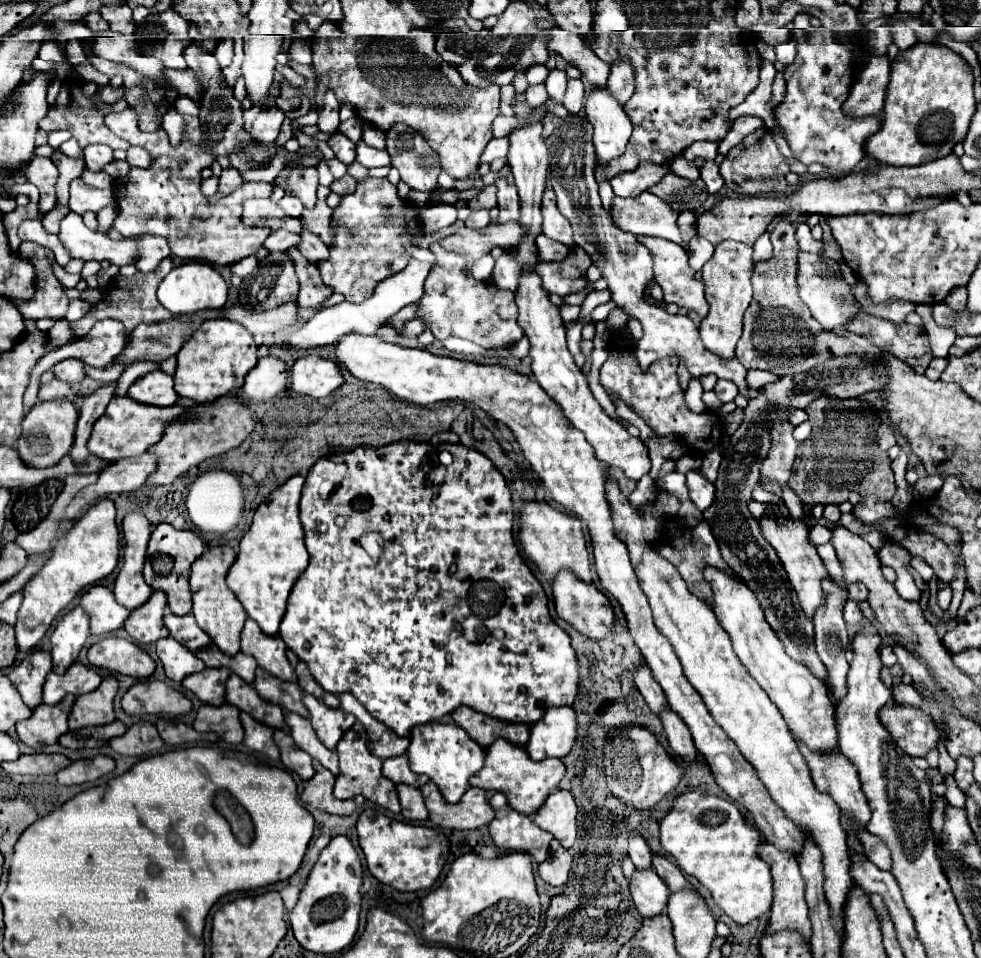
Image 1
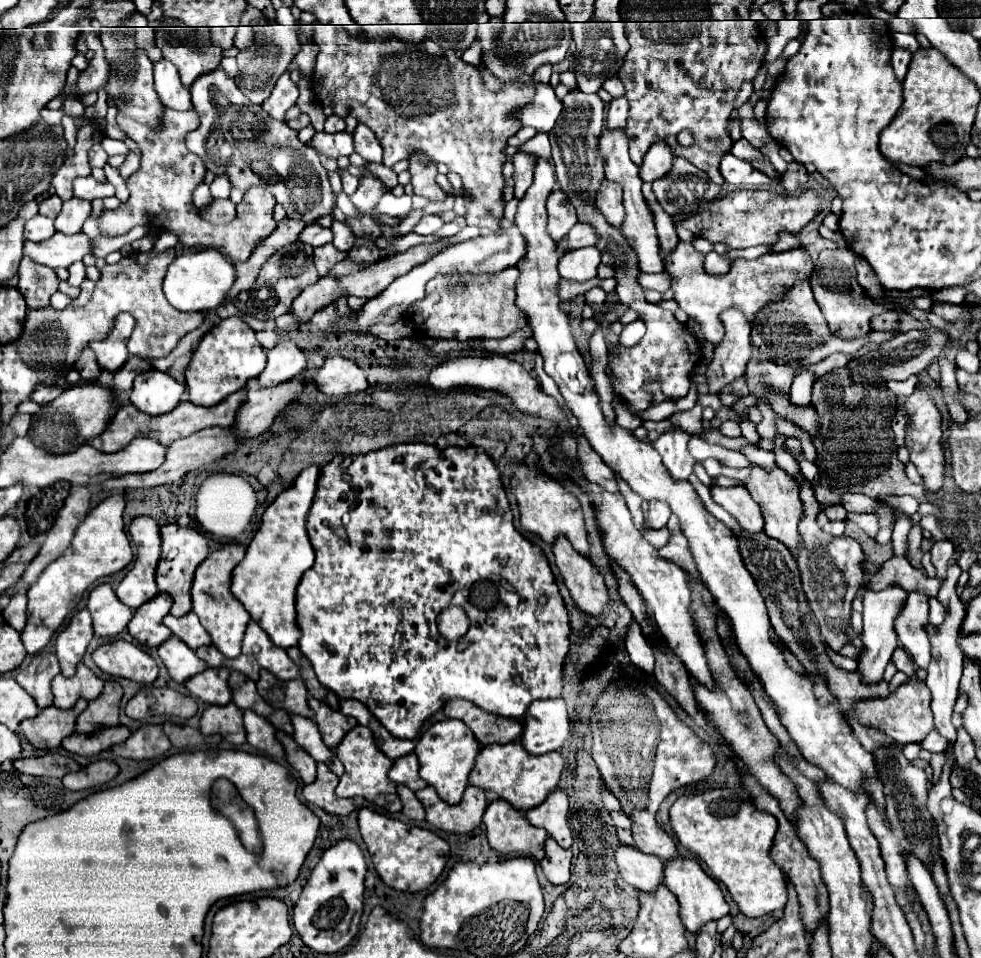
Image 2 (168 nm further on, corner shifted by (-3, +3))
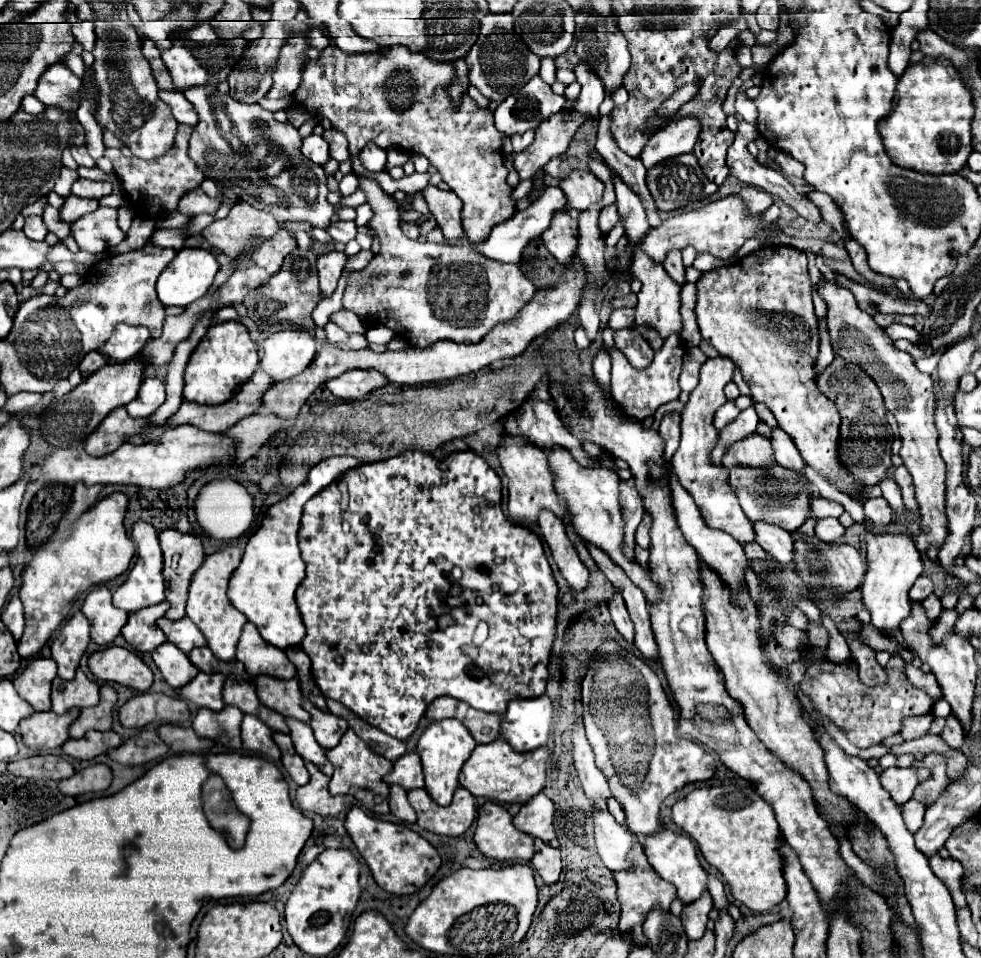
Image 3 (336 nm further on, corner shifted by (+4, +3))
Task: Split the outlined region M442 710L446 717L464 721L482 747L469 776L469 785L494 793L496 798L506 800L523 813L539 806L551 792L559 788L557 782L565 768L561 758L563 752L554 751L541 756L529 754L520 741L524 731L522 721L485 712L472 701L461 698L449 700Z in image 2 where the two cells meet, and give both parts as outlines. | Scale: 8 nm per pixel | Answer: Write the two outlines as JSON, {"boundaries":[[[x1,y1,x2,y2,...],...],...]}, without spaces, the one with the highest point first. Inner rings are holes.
{"boundaries":[[[449,700,442,710,446,717,464,721,481,747,520,741,524,731,522,721,485,712,469,700]],[[521,741,508,744,489,744,482,747,476,758,476,764,469,776,469,785,478,786,484,791,490,791,498,799,506,800,513,808,527,813,531,808,543,803,551,792,559,788,559,778,565,768,561,755,554,751,541,756,529,754]]]}

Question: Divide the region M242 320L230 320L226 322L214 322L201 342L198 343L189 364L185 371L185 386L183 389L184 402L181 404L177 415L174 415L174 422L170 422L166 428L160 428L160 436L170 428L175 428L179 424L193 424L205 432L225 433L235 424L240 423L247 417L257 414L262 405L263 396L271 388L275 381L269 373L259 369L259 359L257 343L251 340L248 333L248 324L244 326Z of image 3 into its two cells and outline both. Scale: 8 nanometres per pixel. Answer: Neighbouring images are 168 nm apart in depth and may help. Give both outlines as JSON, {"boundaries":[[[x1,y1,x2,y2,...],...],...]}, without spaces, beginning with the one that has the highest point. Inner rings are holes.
{"boundaries":[[[244,321,214,322,213,325,208,327,205,336,198,343,186,367,185,386,183,389,184,401,214,406,229,403,234,398,234,395,237,395,237,391,241,386,251,380,254,372,257,372,257,369,259,369,258,351,260,349,257,347,257,343,250,338,248,324,244,326,244,324,240,323,244,323]],[[257,369,257,372,254,372,251,380,245,382,243,386,237,391,237,395,234,395,234,398,229,401,229,403,214,405,202,405,195,404,194,402,184,401,181,404,177,415,174,415,174,422,170,422,166,428,160,428,160,436,163,436,163,433,167,432,170,428,175,428,179,424,193,424,205,432,215,432,215,433,225,433,227,430,232,428,235,424,240,423,240,420,243,420,247,417,257,414,262,405,263,396,266,391,269,390,274,385,274,379,269,376,269,373,263,372,261,369]]]}

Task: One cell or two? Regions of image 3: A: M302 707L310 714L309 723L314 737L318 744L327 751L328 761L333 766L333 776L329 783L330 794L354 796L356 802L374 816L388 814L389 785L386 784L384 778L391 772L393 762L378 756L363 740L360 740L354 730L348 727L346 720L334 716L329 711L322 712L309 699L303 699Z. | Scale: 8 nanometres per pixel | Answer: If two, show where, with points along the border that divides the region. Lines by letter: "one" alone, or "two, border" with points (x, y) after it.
A: two, border (348, 727), (337, 743), (326, 750)

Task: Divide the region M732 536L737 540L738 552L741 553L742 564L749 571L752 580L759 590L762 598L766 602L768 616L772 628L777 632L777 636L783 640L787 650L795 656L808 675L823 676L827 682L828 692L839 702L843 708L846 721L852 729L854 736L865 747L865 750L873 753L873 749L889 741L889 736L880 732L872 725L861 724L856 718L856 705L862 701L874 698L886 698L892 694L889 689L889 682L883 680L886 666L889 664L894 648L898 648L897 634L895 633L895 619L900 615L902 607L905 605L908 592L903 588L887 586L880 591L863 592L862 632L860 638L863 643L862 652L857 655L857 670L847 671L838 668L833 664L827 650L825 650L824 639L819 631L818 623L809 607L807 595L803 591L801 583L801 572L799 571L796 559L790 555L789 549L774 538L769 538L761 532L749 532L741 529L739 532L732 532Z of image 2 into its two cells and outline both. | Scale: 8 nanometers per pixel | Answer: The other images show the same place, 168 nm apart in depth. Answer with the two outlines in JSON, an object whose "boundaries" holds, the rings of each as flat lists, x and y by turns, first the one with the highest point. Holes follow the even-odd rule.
{"boundaries":[[[741,529,739,532,733,531,732,536,737,540,742,564,749,571,752,580,766,602,768,616,777,636,783,640,787,650,799,660,808,675,825,678,827,688,829,688,828,692,835,696,839,706,843,708,847,717,846,721,848,721,848,725,855,734,854,736,865,747,865,750,873,753,873,749,877,748,878,745,889,741,889,736,880,732,878,728,872,727,872,725,861,724,861,721,856,718,856,705,865,700,886,698,888,694,892,694,889,689,889,682,882,680,877,685,866,686,859,679,857,671,848,672,833,664,827,650,825,650,824,639,822,639,818,623,816,623,815,616,811,607,809,607,807,595,803,591,798,564,796,559,793,559,793,556,790,555,788,548,778,540,767,537,764,531,749,532,747,529]],[[887,586,880,591,864,591,863,592,863,610,862,617,862,632,860,638,863,643,862,652,857,655,857,672,859,679,866,686,877,685,884,679,883,675,886,666,889,664,894,648,898,648,897,634,895,633,895,619,900,615,902,607,905,605,908,592,903,588]]]}

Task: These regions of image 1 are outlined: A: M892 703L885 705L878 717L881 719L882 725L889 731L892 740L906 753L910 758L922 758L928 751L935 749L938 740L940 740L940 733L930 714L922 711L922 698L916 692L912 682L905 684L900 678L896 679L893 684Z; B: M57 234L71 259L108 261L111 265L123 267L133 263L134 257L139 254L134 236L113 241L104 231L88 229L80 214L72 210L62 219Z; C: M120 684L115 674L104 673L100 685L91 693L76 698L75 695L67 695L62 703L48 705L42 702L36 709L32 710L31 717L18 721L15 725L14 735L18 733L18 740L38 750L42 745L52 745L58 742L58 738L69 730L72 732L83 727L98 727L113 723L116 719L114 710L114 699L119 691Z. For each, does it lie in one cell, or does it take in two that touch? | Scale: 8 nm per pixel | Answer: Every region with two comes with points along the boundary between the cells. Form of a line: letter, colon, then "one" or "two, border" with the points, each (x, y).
A: two, border (892, 703), (906, 704), (920, 706)
B: one
C: two, border (77, 698), (73, 702), (68, 716), (69, 729)

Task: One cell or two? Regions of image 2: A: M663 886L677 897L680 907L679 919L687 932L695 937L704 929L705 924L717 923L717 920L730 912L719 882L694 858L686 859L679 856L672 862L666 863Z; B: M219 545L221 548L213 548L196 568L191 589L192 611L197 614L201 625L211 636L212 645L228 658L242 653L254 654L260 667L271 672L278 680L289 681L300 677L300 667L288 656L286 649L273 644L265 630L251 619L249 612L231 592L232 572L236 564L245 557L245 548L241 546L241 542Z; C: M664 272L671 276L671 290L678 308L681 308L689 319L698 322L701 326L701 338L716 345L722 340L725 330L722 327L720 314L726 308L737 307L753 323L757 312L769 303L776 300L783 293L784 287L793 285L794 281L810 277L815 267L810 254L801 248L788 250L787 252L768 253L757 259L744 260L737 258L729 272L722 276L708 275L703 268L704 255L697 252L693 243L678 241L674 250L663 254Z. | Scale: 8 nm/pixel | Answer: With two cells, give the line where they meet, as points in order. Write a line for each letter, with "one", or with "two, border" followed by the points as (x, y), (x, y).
A: one
B: two, border (251, 619), (247, 623), (241, 641), (242, 652)
C: one

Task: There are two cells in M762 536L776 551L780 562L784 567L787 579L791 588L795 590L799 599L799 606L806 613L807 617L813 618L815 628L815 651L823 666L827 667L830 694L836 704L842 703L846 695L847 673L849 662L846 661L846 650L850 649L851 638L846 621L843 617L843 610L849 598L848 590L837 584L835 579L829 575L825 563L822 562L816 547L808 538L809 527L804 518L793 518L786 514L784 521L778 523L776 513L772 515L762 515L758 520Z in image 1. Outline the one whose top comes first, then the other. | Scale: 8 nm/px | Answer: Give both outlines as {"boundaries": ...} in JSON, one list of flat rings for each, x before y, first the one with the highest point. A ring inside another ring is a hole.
{"boundaries":[[[776,513,772,515,762,515,758,520,762,536,772,548,776,551,780,562,784,567,787,579,789,579,791,588,795,590,799,599,799,606,806,613,807,617,813,618,814,612,825,602,825,590,821,587,821,582,829,575,825,563,822,562,816,547,808,538,809,527,807,527,804,518,793,518,786,514,784,521,778,523]],[[827,575,821,587,825,590,825,602,821,607,814,612,813,624,815,628,815,651,819,659,821,659,823,666,827,667,828,682,827,686,830,689,830,694,836,704,842,703,846,695,847,673,849,670,849,662,846,661,846,650,850,649,851,638,846,621,843,617,843,610,846,601,849,598,848,590,845,587,837,584,831,575]]]}

